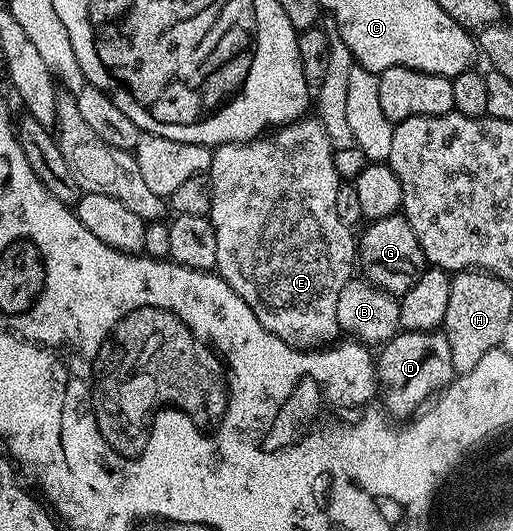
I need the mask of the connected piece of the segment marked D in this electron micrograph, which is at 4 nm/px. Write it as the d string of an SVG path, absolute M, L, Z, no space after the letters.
M400 331L378 350L375 376L377 393L384 410L392 418L399 417L395 419L414 418L418 414L415 412L432 400L434 389L446 390L457 376L453 354L449 352L449 339L442 331Z

